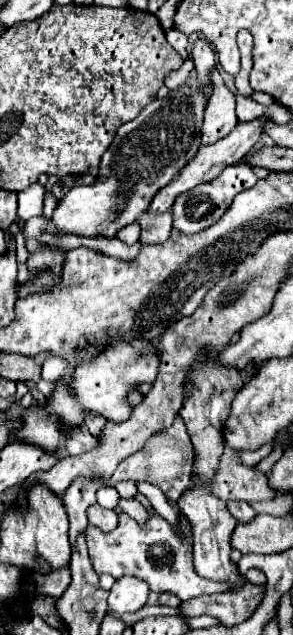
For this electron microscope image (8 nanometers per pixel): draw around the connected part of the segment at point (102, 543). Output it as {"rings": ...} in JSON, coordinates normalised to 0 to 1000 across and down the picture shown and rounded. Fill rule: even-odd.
{"rings":[[[430,808],[410,811],[403,830],[375,839],[348,839],[334,830],[300,827],[294,830],[294,852],[314,890],[334,906],[369,902],[389,912],[410,912],[423,906],[457,906],[512,921],[512,931],[560,934],[580,931],[608,937],[621,946],[655,943],[669,937],[710,937],[744,931],[778,931],[778,918],[737,918],[717,912],[676,909],[655,890],[655,836],[628,817],[628,836],[642,836],[642,849],[614,849],[601,836],[587,836],[587,827],[553,817],[546,811],[512,811],[505,824],[478,827]]]}

